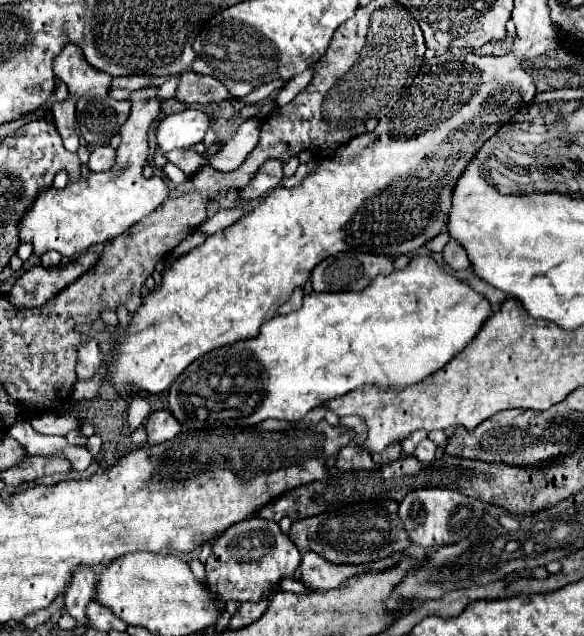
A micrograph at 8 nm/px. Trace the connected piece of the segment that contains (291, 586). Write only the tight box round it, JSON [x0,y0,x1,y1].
[277,576,311,594]

